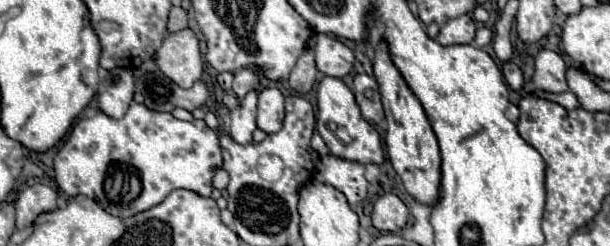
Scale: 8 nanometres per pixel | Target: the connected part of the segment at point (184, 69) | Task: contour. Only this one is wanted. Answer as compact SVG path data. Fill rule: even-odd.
M184 28L168 34L156 52L158 68L182 88L190 88L200 80L204 64L200 54L200 40L194 30Z

